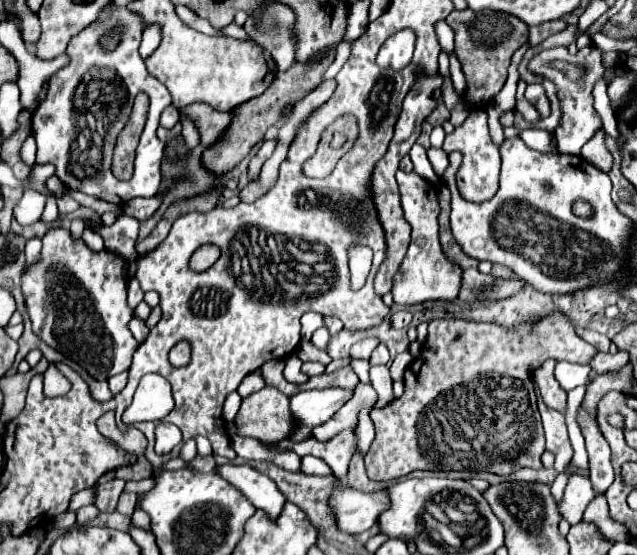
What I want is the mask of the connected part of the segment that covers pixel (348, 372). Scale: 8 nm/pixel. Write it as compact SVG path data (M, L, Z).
M345 365L343 369L339 369L335 373L311 377L307 383L301 385L301 391L303 389L323 389L323 387L351 387L351 389L355 389L357 383L359 383L357 375L353 373L353 369L349 365Z

